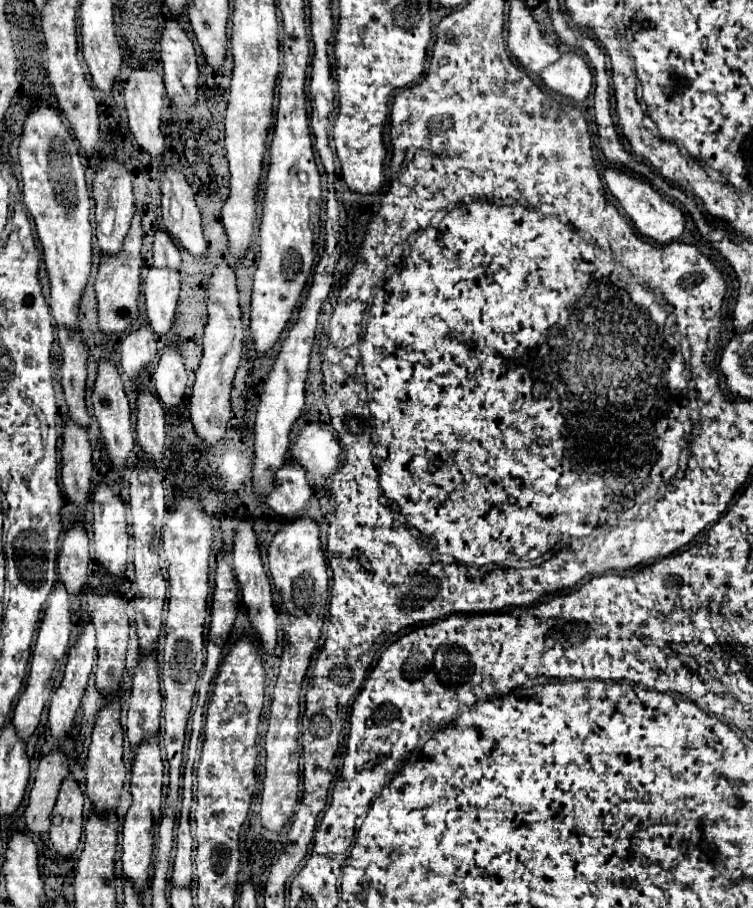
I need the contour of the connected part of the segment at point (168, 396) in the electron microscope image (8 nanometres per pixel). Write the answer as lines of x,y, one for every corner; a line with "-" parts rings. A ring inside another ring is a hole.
166,346
160,354
160,362
154,370
154,390
166,410
178,408
188,384
188,372
184,368
178,348

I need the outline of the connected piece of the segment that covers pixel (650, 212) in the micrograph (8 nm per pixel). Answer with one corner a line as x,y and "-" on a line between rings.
606,168
604,172
604,180
608,184
608,190
616,196
616,200
620,202
620,206
624,208
626,216
632,220
634,228
638,230
640,236
654,240
656,244
664,246
674,242
682,230
684,230
684,214
680,208
676,208
674,204
670,204
666,198
662,198
648,182
638,180
634,176
630,176
628,172
622,170
614,170
614,168

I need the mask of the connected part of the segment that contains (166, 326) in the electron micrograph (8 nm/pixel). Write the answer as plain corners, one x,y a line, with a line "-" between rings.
150,268
144,280
146,316
152,330
168,334
180,294
180,274
168,268

